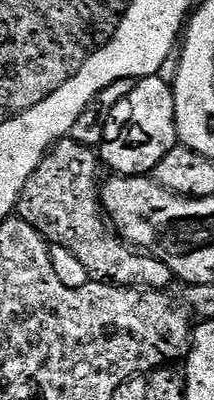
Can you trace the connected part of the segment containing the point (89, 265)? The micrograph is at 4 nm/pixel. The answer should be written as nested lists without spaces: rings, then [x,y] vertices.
[[[70,136],[60,138],[47,151],[41,164],[37,164],[33,176],[29,176],[25,188],[19,193],[18,217],[26,220],[51,246],[60,246],[71,252],[85,266],[85,272],[94,281],[108,282],[110,286],[128,286],[131,290],[166,291],[167,285],[173,282],[170,268],[151,254],[142,253],[128,246],[116,237],[112,227],[105,221],[101,213],[101,194],[97,189],[97,183],[100,181],[99,170],[101,171],[101,159],[92,147],[81,144]]]

